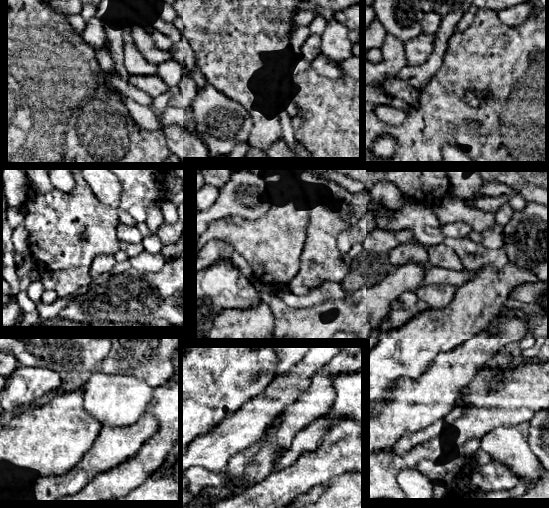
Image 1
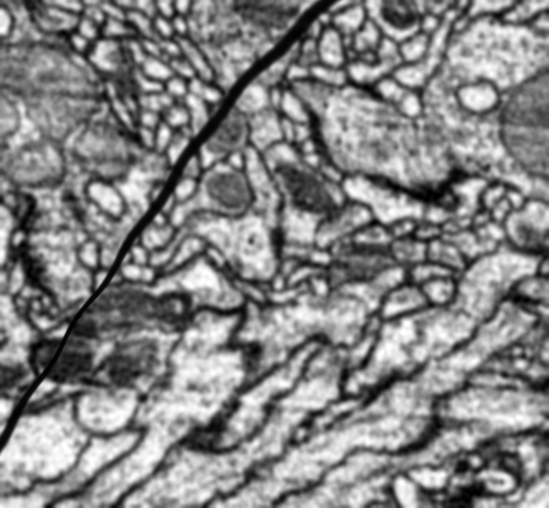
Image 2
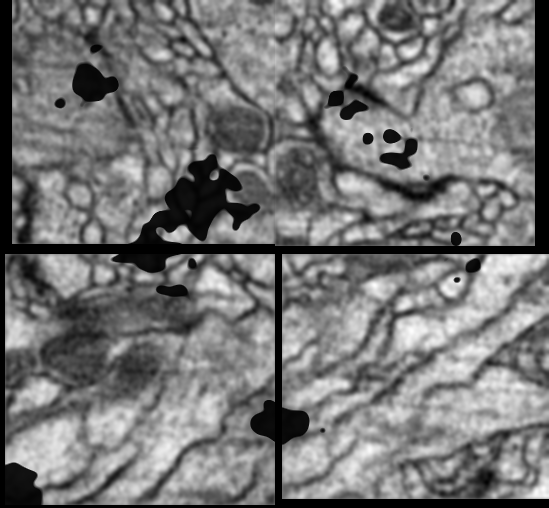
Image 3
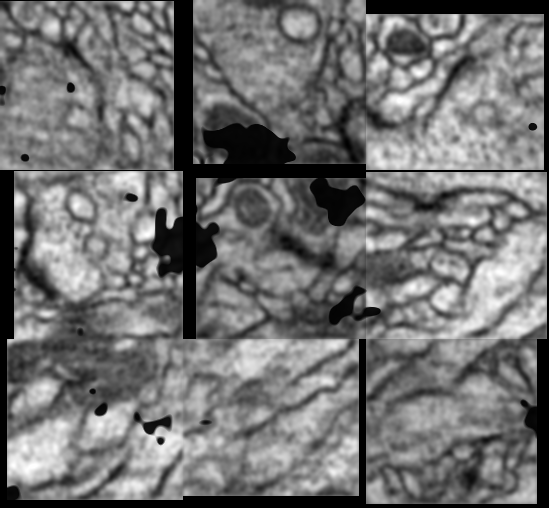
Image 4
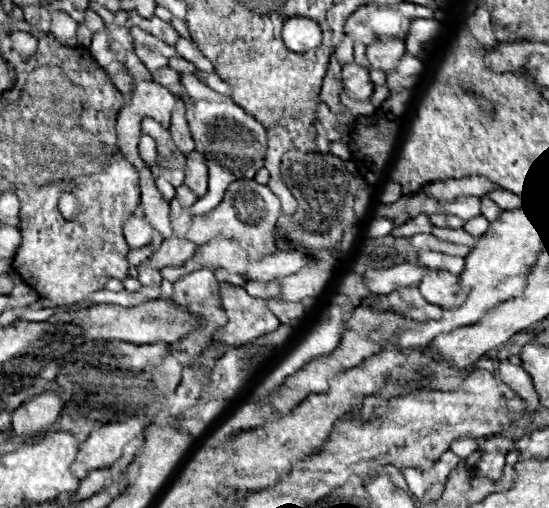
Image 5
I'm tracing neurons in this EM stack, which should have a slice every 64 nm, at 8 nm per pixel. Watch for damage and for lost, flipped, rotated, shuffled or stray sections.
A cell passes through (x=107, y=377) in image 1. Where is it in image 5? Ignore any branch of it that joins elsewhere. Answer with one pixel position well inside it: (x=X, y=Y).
(x=103, y=449)

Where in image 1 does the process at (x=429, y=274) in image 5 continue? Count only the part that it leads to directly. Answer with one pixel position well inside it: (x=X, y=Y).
(x=437, y=296)

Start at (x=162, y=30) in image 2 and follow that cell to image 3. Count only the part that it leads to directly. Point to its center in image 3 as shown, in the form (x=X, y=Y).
(x=167, y=14)

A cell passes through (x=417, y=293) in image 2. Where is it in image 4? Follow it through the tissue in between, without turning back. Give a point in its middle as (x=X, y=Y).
(x=420, y=314)

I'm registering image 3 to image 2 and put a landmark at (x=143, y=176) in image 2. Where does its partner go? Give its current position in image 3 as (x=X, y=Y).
(x=142, y=155)

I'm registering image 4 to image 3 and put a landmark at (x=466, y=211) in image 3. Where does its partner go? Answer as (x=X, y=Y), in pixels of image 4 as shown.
(x=478, y=221)

